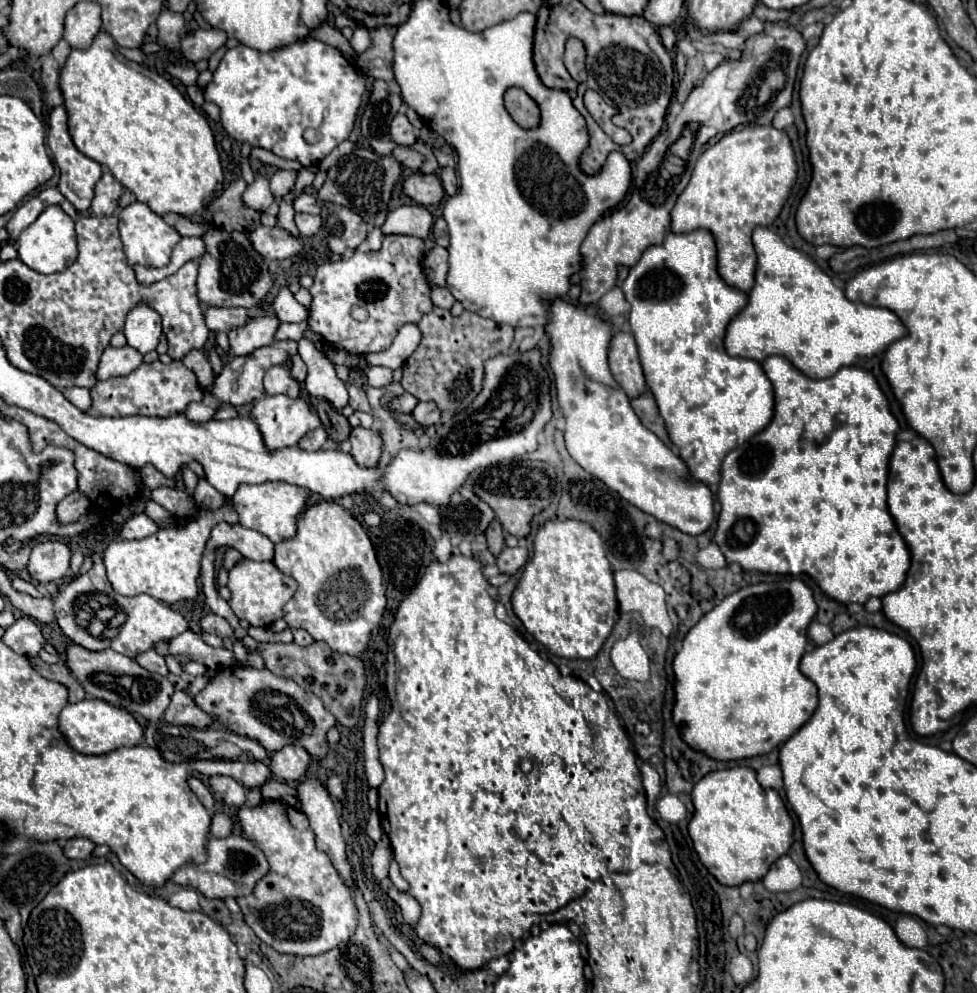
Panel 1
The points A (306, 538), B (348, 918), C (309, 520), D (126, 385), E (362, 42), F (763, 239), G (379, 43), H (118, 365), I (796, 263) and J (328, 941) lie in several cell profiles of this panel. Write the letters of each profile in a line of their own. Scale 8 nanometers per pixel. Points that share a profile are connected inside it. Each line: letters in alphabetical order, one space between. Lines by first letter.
A C
B J
D
E
F I
G
H

